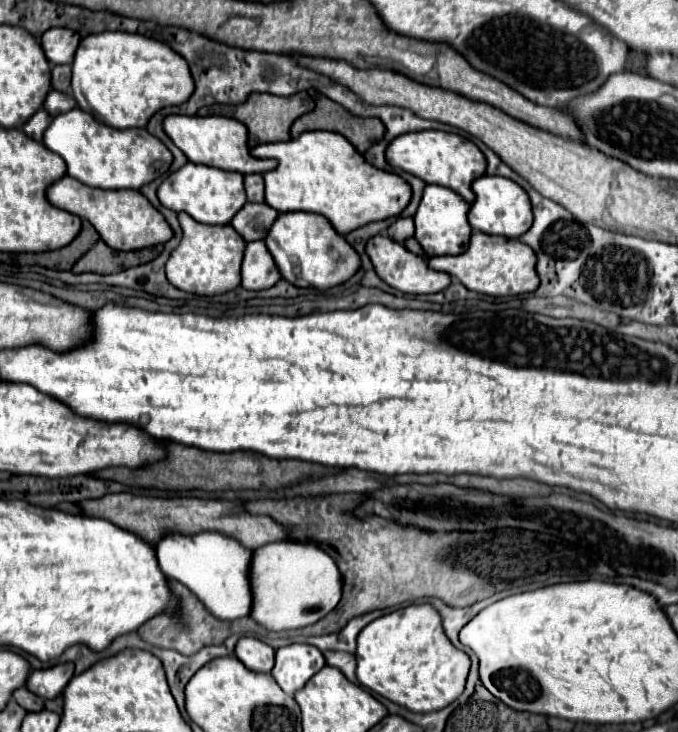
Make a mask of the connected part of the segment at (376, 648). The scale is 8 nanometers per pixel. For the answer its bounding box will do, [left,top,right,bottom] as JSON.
[356,604,470,712]

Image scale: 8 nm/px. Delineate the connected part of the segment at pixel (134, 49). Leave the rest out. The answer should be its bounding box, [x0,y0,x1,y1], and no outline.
[72,32,194,128]

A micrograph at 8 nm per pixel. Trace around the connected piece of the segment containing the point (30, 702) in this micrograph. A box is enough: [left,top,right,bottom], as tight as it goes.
[12,688,44,712]

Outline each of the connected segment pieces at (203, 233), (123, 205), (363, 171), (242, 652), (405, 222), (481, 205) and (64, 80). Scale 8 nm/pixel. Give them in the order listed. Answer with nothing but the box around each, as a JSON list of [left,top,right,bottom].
[[166,214,244,296],[46,176,172,250],[244,132,410,234],[236,638,274,672],[386,218,414,244],[468,174,532,238],[52,66,70,92]]

